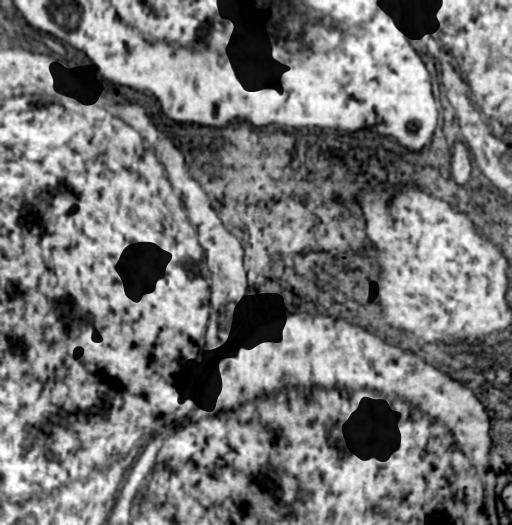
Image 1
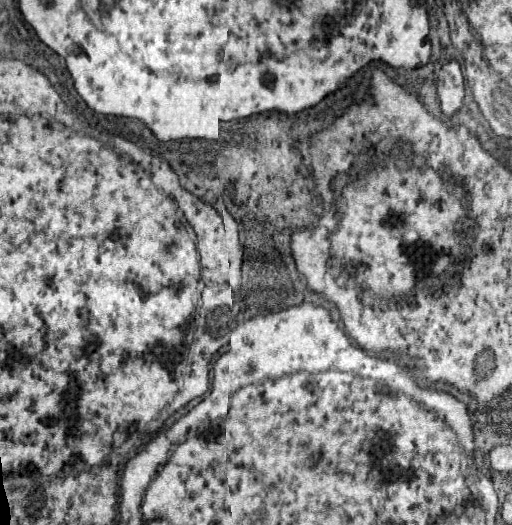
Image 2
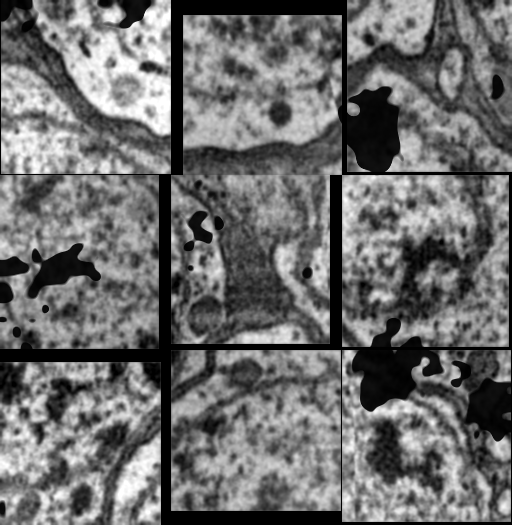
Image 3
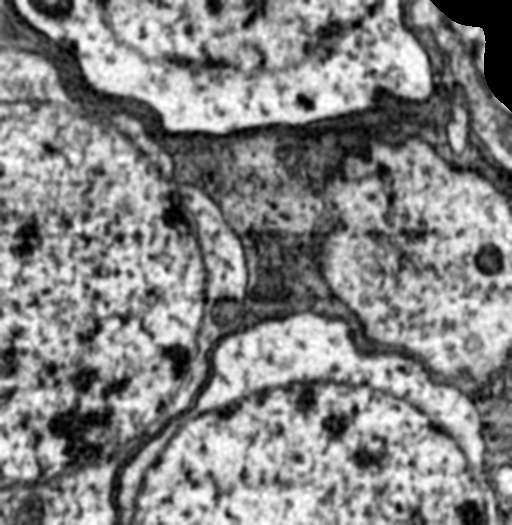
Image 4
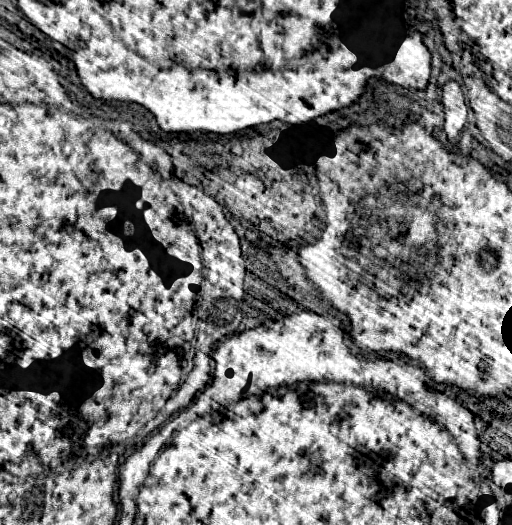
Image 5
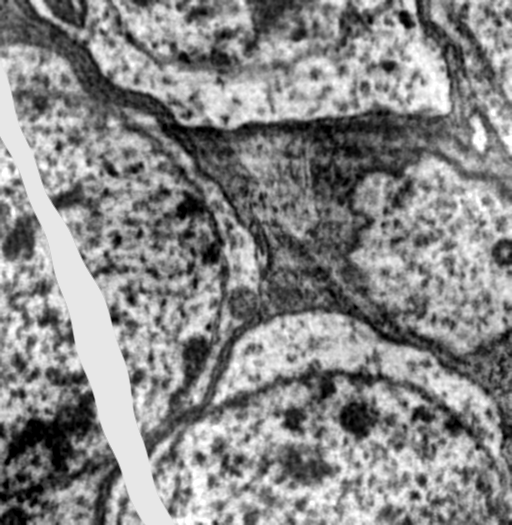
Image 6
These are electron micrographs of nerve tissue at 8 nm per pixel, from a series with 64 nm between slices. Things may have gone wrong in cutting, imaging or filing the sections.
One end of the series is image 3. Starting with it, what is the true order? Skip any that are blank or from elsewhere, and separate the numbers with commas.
3, 2, 5, 4, 6, 1

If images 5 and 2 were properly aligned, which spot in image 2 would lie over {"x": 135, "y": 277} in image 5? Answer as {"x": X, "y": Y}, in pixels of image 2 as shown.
{"x": 135, "y": 287}

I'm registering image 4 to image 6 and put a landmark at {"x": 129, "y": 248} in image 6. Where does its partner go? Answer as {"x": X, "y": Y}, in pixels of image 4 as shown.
{"x": 113, "y": 256}

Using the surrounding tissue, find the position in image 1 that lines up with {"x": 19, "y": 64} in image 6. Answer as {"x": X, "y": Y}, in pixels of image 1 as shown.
{"x": 14, "y": 70}

